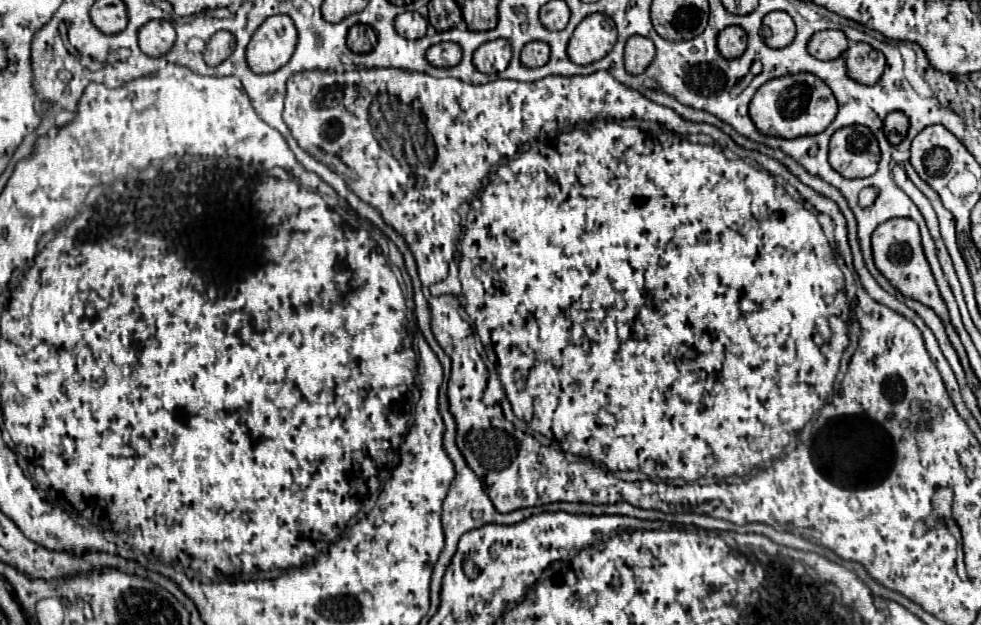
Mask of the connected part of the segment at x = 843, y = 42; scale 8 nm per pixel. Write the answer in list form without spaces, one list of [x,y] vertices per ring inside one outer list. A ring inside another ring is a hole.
[[[842,30],[816,32],[808,42],[808,52],[818,60],[840,58],[848,50],[848,38]]]

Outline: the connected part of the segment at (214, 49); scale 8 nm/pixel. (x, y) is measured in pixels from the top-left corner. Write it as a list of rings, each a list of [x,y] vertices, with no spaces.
[[[226,30],[216,32],[210,38],[210,42],[208,42],[206,50],[204,50],[206,64],[208,66],[218,66],[220,62],[224,62],[234,52],[234,46],[236,46],[236,38],[230,32],[226,32]]]

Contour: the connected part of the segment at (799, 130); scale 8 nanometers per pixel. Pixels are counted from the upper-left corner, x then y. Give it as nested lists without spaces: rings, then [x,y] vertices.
[[[798,72],[798,74],[790,74],[782,78],[772,78],[758,88],[758,92],[754,94],[750,102],[750,116],[756,128],[762,134],[780,136],[780,138],[820,134],[834,120],[836,112],[838,112],[838,104],[832,90],[818,76],[810,72]]]

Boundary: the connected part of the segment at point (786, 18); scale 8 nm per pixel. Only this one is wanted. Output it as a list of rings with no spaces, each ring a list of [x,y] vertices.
[[[770,12],[762,20],[762,38],[770,48],[784,48],[796,36],[796,26],[790,14]]]

